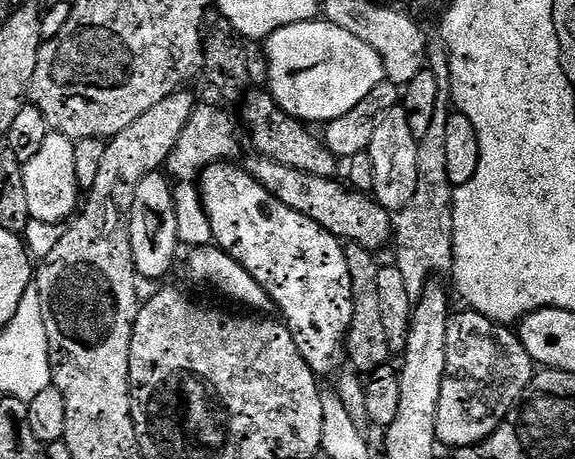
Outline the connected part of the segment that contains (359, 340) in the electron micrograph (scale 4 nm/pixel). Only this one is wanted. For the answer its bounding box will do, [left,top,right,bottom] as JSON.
[345,242,391,376]

